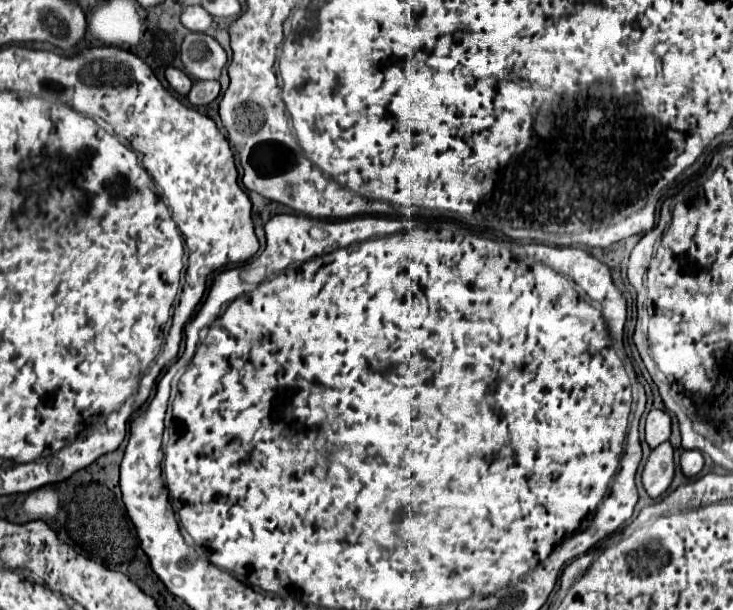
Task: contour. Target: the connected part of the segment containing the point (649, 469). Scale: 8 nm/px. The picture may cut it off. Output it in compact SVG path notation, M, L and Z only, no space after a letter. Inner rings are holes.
M670 442L660 444L648 456L648 462L642 470L642 486L650 498L658 498L664 494L674 476L674 460L672 460L672 446Z

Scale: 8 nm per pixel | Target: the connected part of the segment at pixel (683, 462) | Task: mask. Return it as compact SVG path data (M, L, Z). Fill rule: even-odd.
M692 450L690 452L682 452L682 456L680 456L680 468L682 468L682 472L684 472L686 478L696 476L702 470L702 466L704 466L704 460L702 460L700 452L692 452Z

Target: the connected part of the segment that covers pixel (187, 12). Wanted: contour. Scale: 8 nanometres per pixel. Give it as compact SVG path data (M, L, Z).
M186 6L180 14L180 22L192 32L206 32L212 24L212 16L202 6Z

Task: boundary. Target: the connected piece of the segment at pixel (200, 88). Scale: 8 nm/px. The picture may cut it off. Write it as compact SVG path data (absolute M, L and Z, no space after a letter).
M212 80L212 82L194 82L192 90L188 92L188 100L192 106L206 106L210 104L220 92L220 82Z

